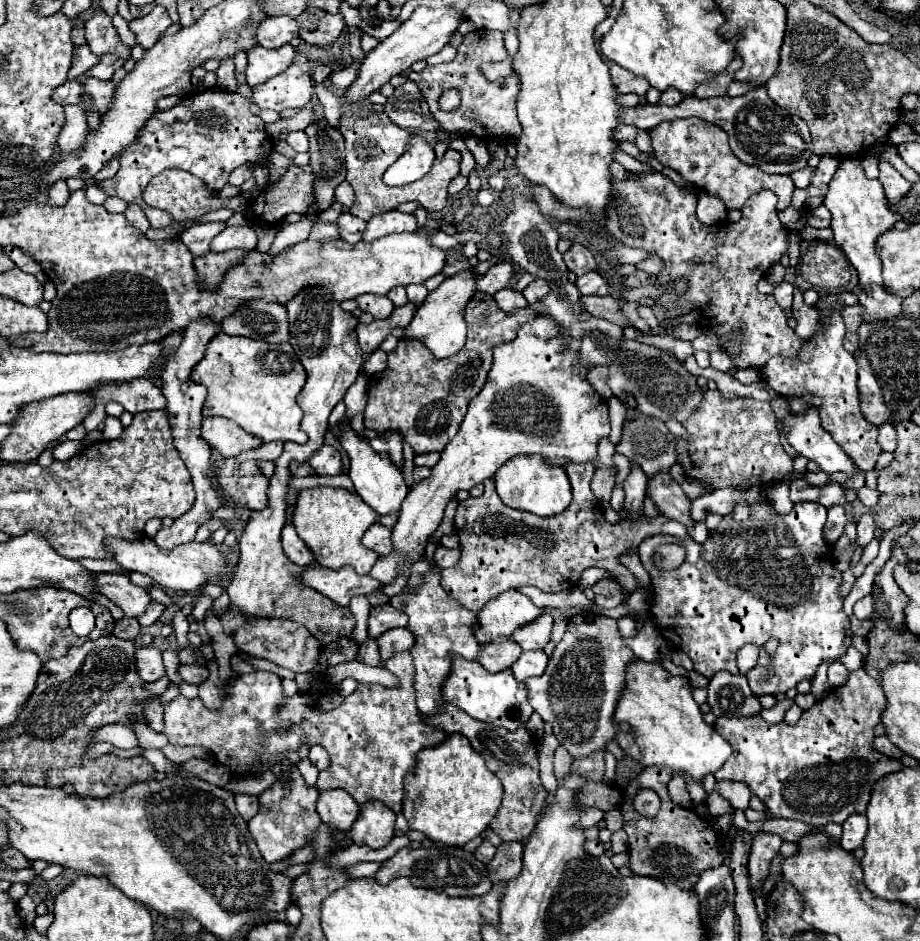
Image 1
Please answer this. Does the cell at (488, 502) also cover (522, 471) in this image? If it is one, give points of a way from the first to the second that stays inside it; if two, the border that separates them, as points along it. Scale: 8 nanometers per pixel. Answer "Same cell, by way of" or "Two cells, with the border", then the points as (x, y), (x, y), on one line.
Two cells, with the border (493, 478), (496, 492), (506, 506), (516, 510), (523, 510), (524, 512), (531, 512), (536, 516), (555, 516)

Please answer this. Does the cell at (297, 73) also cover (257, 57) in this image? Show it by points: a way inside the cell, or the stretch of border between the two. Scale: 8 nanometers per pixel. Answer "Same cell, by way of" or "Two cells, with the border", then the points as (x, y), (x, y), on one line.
Two cells, with the border (253, 87), (263, 84), (272, 76), (276, 76), (276, 74), (286, 70), (289, 65), (292, 65), (297, 51)

